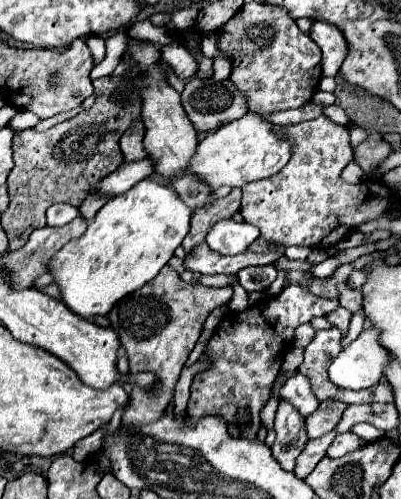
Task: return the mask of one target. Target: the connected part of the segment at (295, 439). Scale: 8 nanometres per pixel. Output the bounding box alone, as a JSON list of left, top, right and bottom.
[272,402,306,470]

